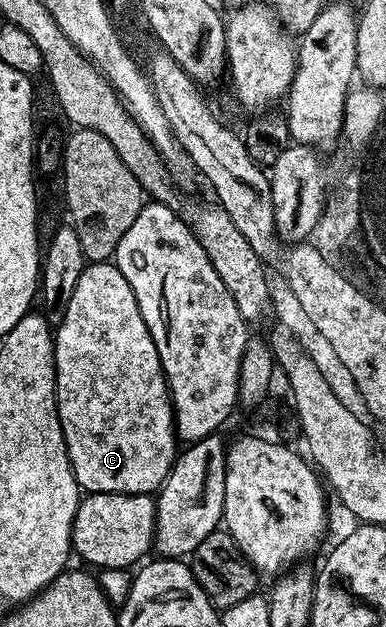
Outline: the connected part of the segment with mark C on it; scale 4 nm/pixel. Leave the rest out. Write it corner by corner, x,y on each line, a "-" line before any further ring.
91,263
84,268
81,279
77,279
77,288
73,290
73,299
69,299
69,307
65,311
63,322
54,330
54,334
57,415
61,419
61,431
65,435
73,475
77,479
80,490
87,493
154,494
171,473
171,468
175,466
177,456
177,448
175,449
175,445
177,446
175,411
171,407
171,391
167,388
167,380
163,374
161,359
157,355
157,347
153,343
153,335
149,335
149,327
145,327
145,319
141,319
141,311
137,307
133,287
129,287
125,275
121,275
121,271
115,264

